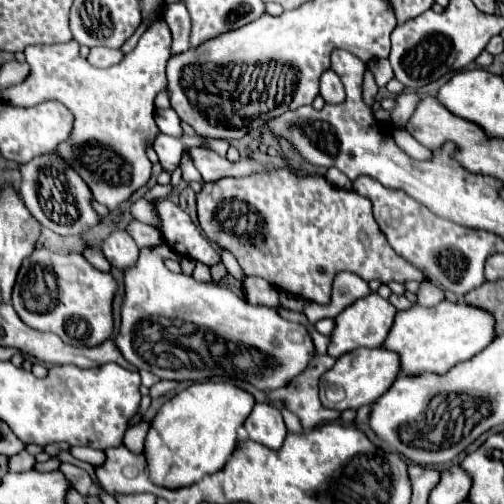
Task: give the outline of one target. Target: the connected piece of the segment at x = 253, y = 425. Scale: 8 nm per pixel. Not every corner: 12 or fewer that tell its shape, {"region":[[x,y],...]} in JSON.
{"region":[[253,407],[245,421],[249,439],[279,449],[287,435],[279,409]]}

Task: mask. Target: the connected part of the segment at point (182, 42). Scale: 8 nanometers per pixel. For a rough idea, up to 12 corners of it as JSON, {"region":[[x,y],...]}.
{"region":[[183,3],[165,5],[163,19],[173,33],[171,53],[189,45],[191,19]]}

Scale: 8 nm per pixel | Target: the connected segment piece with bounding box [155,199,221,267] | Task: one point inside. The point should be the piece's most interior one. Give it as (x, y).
(180, 233)

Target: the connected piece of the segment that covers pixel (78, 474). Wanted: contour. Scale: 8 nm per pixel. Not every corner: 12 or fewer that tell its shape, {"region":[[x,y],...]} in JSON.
{"region":[[61,461],[59,471],[83,497],[93,481],[87,471]]}

